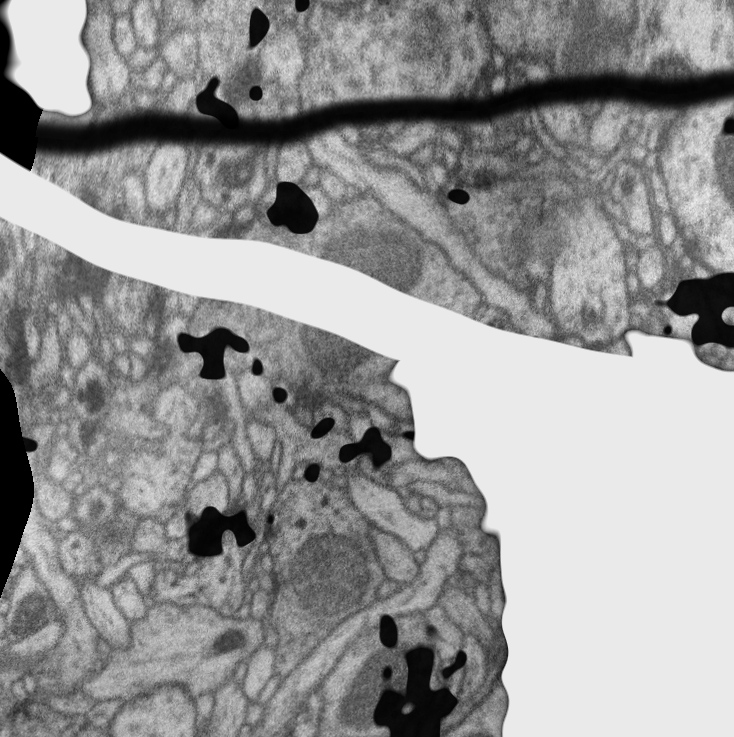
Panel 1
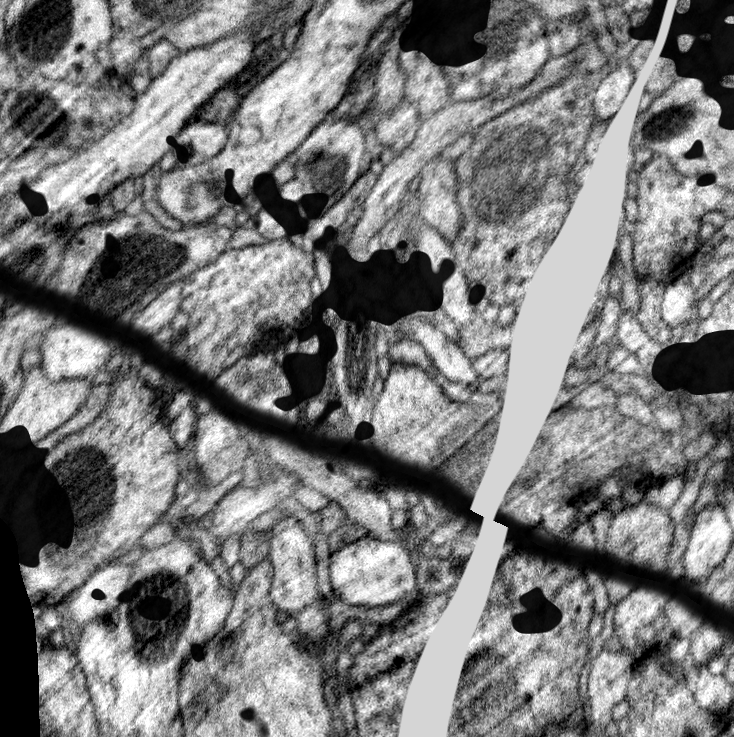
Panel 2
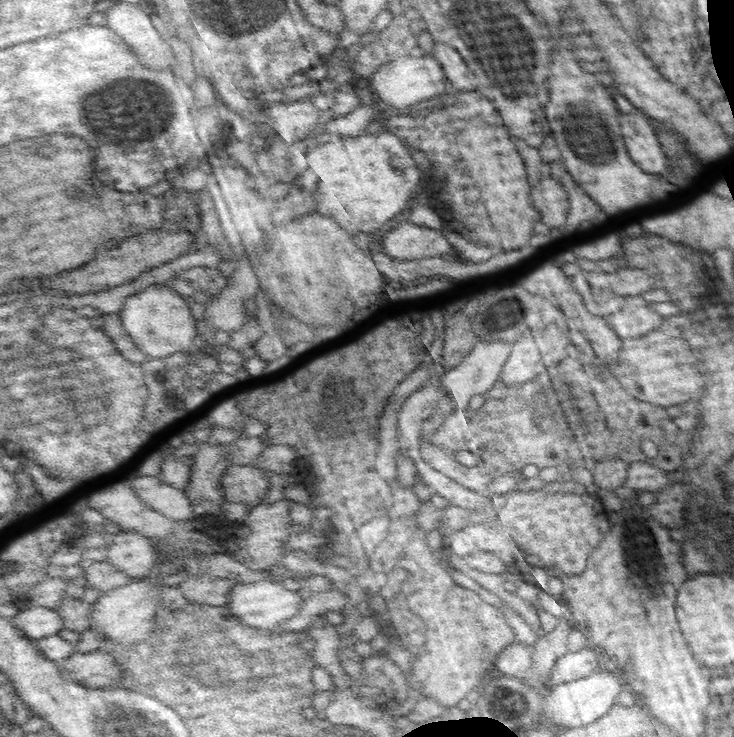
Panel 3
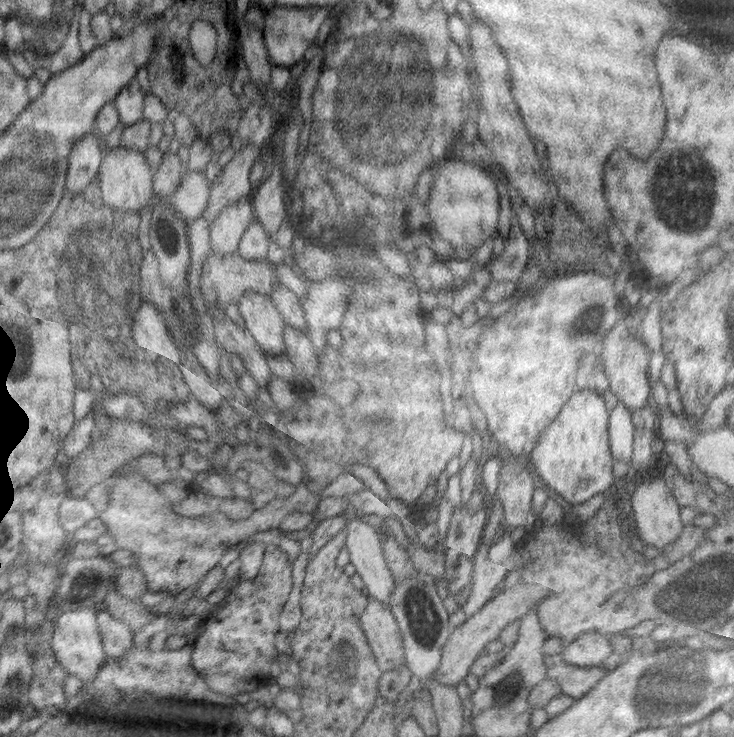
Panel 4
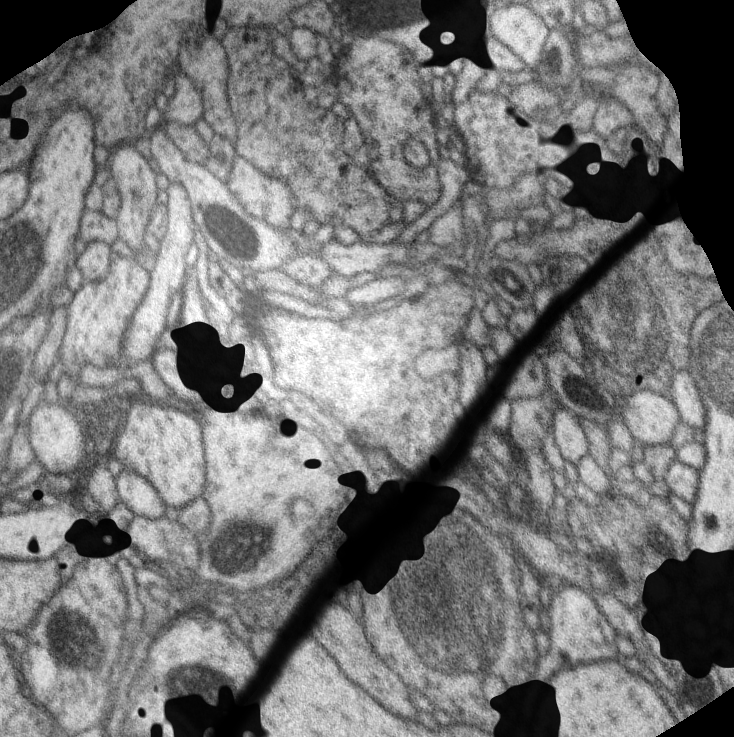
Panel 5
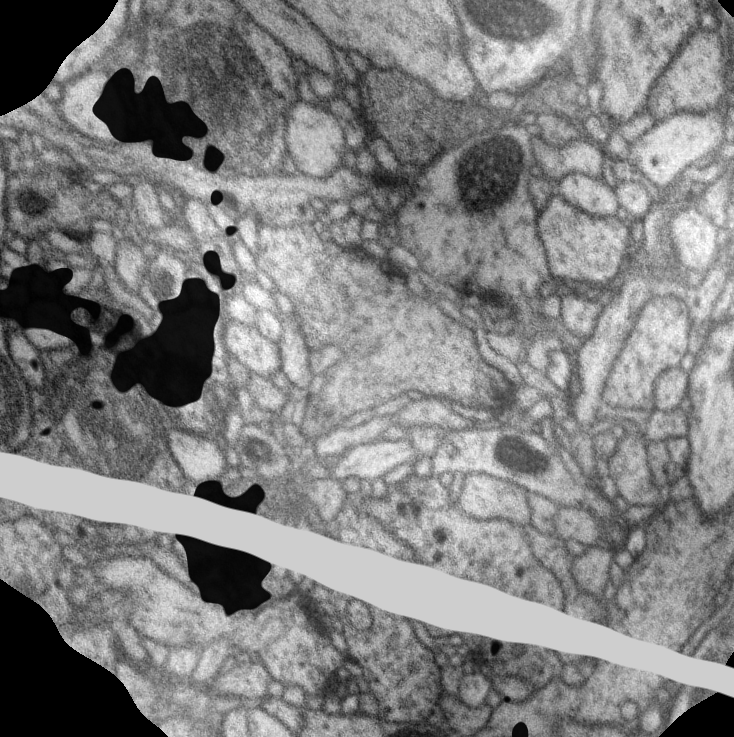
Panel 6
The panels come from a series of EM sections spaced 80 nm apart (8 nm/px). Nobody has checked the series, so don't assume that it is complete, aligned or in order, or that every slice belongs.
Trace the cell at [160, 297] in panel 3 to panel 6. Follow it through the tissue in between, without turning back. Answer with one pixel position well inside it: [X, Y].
[316, 139]

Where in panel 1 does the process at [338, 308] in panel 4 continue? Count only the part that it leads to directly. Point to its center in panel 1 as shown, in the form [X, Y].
[417, 132]

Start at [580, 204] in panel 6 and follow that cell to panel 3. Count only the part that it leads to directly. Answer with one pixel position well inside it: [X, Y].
[354, 123]

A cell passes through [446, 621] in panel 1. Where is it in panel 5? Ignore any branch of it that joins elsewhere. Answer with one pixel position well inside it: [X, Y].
[186, 105]

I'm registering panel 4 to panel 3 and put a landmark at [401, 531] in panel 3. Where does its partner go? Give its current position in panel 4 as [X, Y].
[290, 500]

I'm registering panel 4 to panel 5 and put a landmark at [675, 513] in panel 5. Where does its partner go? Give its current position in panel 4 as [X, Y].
[155, 82]

